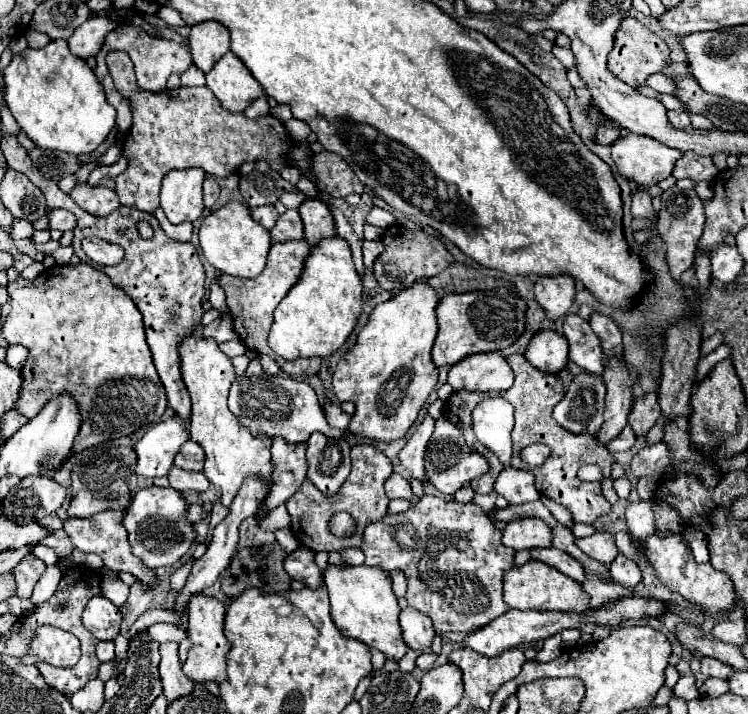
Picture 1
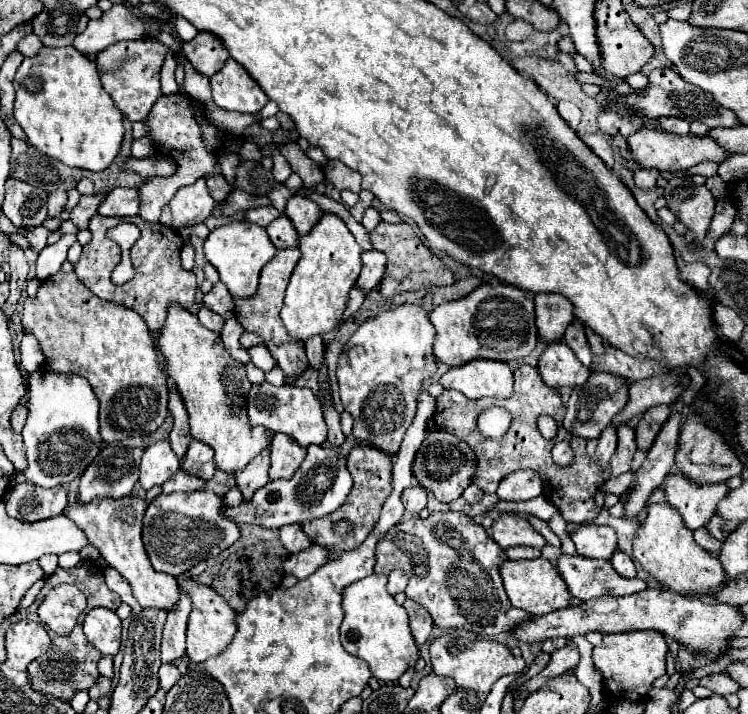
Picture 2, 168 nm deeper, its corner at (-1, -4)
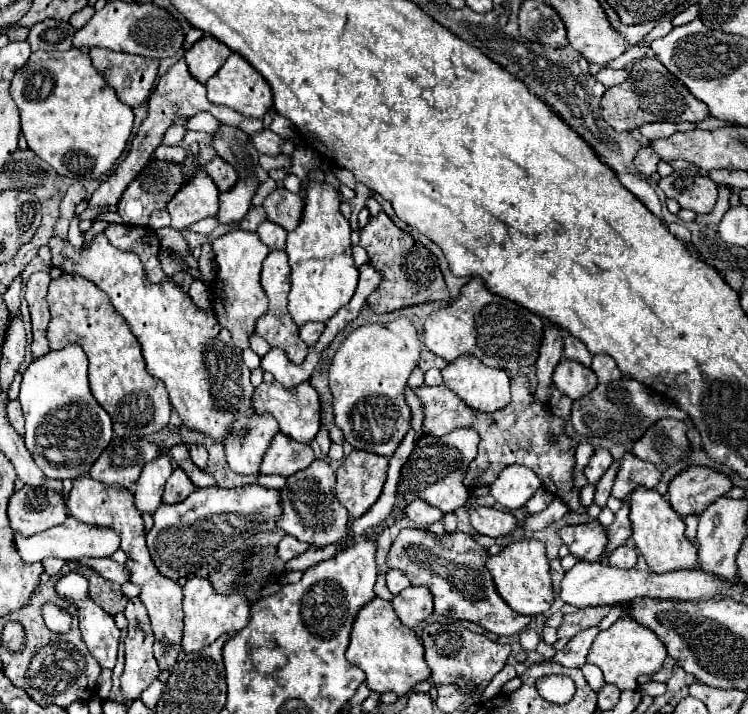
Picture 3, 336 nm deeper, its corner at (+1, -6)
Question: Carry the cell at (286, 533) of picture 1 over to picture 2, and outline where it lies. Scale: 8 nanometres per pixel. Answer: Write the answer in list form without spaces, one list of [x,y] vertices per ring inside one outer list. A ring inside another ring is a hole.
[[[275,433],[271,441],[271,479],[291,479],[299,465],[303,463],[305,449],[295,445],[291,437],[283,437],[283,433]]]

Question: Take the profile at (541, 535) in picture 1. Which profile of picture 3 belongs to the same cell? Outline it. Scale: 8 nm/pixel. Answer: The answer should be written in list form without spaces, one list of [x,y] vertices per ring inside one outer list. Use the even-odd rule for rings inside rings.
[[[471,505],[469,509],[469,523],[473,529],[481,535],[487,537],[505,537],[517,527],[517,519],[507,513],[499,511],[495,507],[485,507],[485,505]]]

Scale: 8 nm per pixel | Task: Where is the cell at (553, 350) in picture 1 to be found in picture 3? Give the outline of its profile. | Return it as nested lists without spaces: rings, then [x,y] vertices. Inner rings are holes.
[[[563,359],[557,365],[557,371],[553,373],[553,383],[571,401],[577,401],[583,395],[589,395],[599,385],[593,369],[581,363],[573,363],[569,359]]]

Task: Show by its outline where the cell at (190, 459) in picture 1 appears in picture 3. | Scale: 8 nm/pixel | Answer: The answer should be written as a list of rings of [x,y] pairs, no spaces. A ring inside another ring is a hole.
[[[189,445],[189,455],[191,455],[191,459],[193,459],[193,463],[197,467],[205,469],[205,465],[207,465],[207,449],[203,445]]]

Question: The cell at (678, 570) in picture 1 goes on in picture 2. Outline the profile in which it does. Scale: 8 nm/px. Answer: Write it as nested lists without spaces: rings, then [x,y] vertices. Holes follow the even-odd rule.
[[[667,503],[649,505],[647,517],[633,539],[633,555],[651,577],[655,577],[665,589],[679,595],[691,595],[699,599],[713,597],[725,585],[725,571],[719,559],[695,543],[693,533],[683,525],[679,513],[675,513],[675,509],[671,509]]]

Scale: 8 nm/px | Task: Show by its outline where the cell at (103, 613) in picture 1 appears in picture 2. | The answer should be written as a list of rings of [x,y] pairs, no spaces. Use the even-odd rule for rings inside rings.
[[[91,609],[83,621],[83,633],[101,655],[115,655],[121,643],[121,619],[111,609]]]

